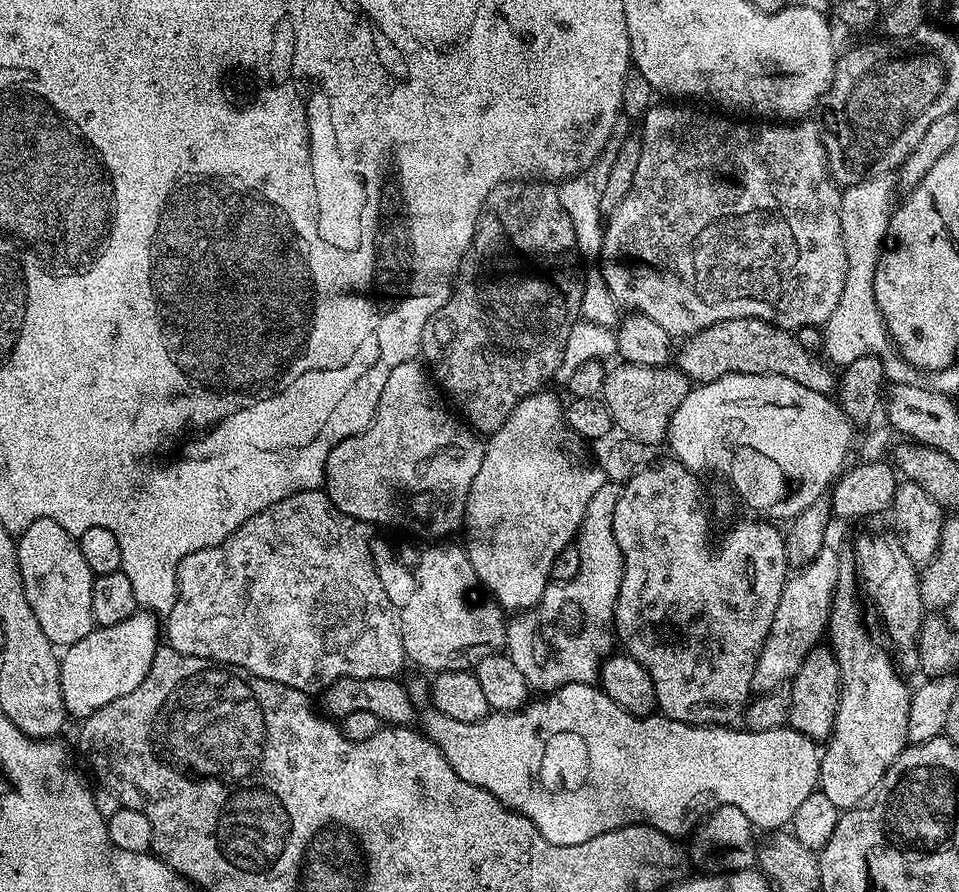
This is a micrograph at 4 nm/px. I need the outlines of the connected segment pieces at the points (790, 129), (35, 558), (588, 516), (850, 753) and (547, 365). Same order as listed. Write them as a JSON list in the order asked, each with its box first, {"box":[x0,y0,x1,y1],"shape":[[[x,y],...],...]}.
[{"box":[599,102,847,338],"shape":[[[676,102],[660,103],[649,108],[642,118],[644,136],[639,137],[638,170],[634,170],[630,194],[626,194],[626,198],[622,198],[622,206],[618,206],[618,210],[614,210],[607,217],[604,229],[604,245],[599,263],[602,265],[606,286],[616,303],[621,309],[632,308],[628,310],[658,322],[658,326],[662,326],[662,330],[666,330],[673,338],[687,338],[723,320],[746,318],[758,318],[789,330],[798,330],[802,326],[825,325],[842,298],[847,262],[842,226],[839,222],[841,189],[828,174],[821,125],[817,121],[815,124],[812,118],[799,122],[735,124],[732,120],[707,116],[706,113],[695,112],[692,108],[679,108],[676,105],[679,103]]]},{"box":[16,518,94,646],"shape":[[[42,518],[19,533],[16,540],[16,557],[22,570],[22,586],[42,634],[50,638],[54,646],[67,646],[86,638],[94,627],[90,610],[90,590],[93,575],[86,558],[82,558],[80,541],[58,522]]]},{"box":[506,483,624,693],"shape":[[[619,483],[598,486],[598,494],[594,494],[580,527],[582,566],[578,566],[578,574],[565,584],[549,583],[532,614],[536,616],[524,618],[529,620],[522,621],[520,628],[514,622],[508,624],[506,654],[525,676],[529,689],[537,688],[537,693],[555,692],[567,684],[596,684],[600,665],[613,651],[612,619],[624,573],[622,550],[614,542],[614,508],[620,490]]]},{"box":[818,570,912,810],"shape":[[[844,570],[840,573],[840,581],[836,583],[836,593],[832,595],[832,613],[828,616],[828,627],[826,629],[826,640],[830,645],[832,653],[836,655],[838,662],[838,670],[840,671],[840,701],[838,702],[838,710],[834,718],[834,726],[832,727],[832,735],[828,737],[826,743],[822,748],[822,755],[820,757],[820,782],[818,785],[819,791],[826,794],[826,798],[830,798],[830,802],[834,802],[834,806],[841,810],[855,808],[867,801],[872,793],[882,782],[882,778],[886,774],[886,770],[890,770],[890,766],[901,754],[905,748],[908,747],[910,741],[908,739],[908,723],[910,722],[910,702],[912,701],[912,692],[910,688],[904,685],[902,677],[896,673],[896,668],[892,665],[892,660],[888,657],[888,652],[884,648],[879,648],[876,645],[874,637],[868,633],[866,625],[860,621],[860,604],[856,601],[856,594],[858,596],[858,577],[855,571]]]},{"box":[420,182,584,434],"shape":[[[505,182],[499,184],[494,190],[490,190],[490,194],[484,203],[484,210],[476,223],[472,244],[460,260],[460,269],[456,271],[450,298],[426,322],[420,339],[420,356],[423,363],[430,369],[435,383],[443,389],[447,399],[455,405],[458,412],[458,407],[460,407],[461,413],[459,412],[459,415],[477,433],[491,434],[498,431],[506,422],[506,418],[510,418],[510,414],[518,406],[518,402],[522,402],[522,398],[532,395],[533,392],[541,391],[541,388],[547,385],[544,383],[555,377],[559,364],[563,360],[563,350],[566,349],[570,330],[581,319],[580,303],[582,302],[584,281],[580,264],[582,265],[582,260],[578,255],[574,226],[570,222],[567,210],[560,205],[559,191],[551,183]]]}]

